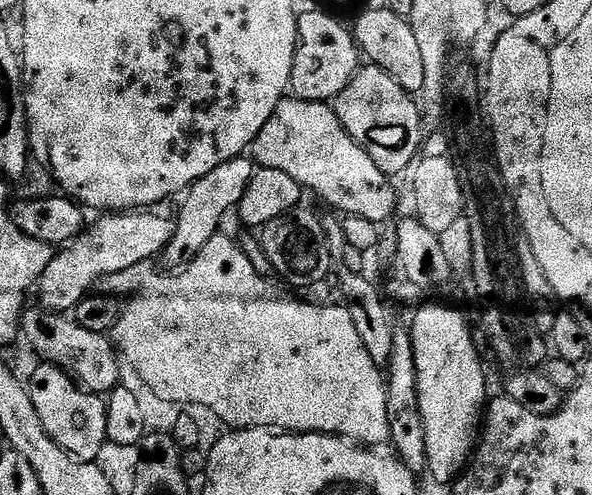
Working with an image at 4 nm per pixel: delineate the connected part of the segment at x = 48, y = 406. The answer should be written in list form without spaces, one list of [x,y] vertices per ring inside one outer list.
[[[45,361],[37,364],[39,367],[28,379],[28,390],[32,397],[32,405],[36,405],[36,413],[40,413],[40,421],[56,441],[66,452],[74,456],[75,460],[83,463],[95,462],[105,447],[108,447],[106,430],[106,399],[101,394],[87,391],[70,372],[63,367],[57,367],[54,363]]]

